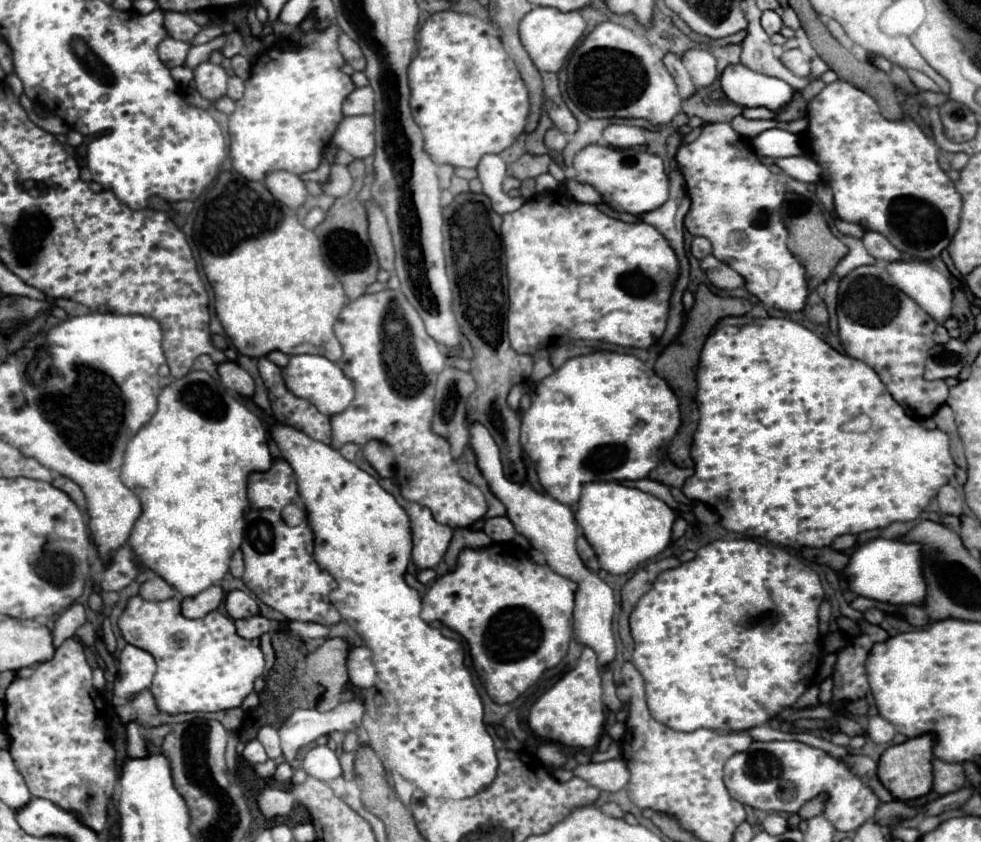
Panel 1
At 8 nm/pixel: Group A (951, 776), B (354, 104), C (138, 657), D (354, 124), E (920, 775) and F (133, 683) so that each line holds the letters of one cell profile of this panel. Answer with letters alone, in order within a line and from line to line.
A
B
C F
D
E

